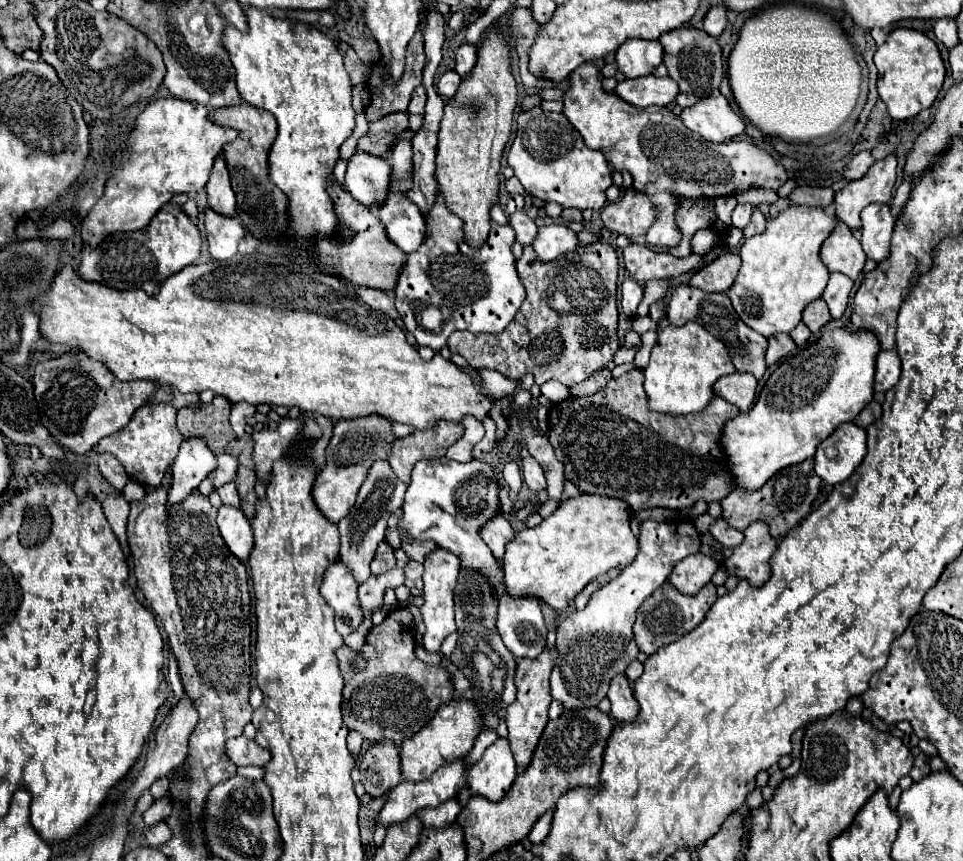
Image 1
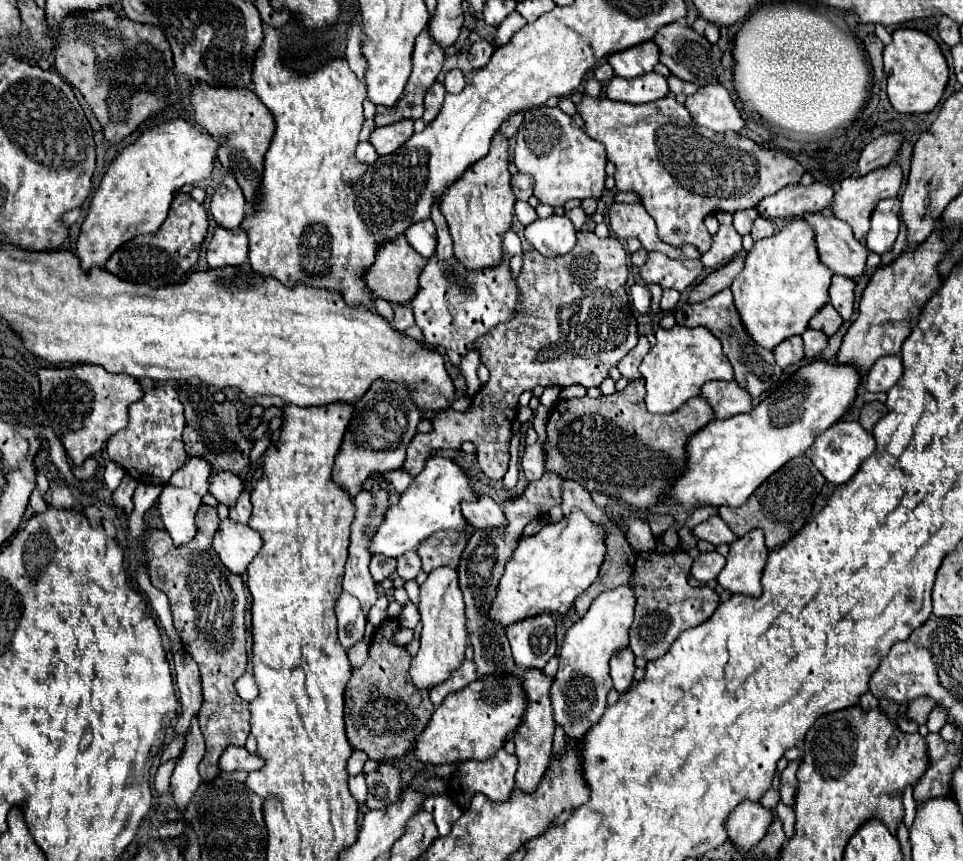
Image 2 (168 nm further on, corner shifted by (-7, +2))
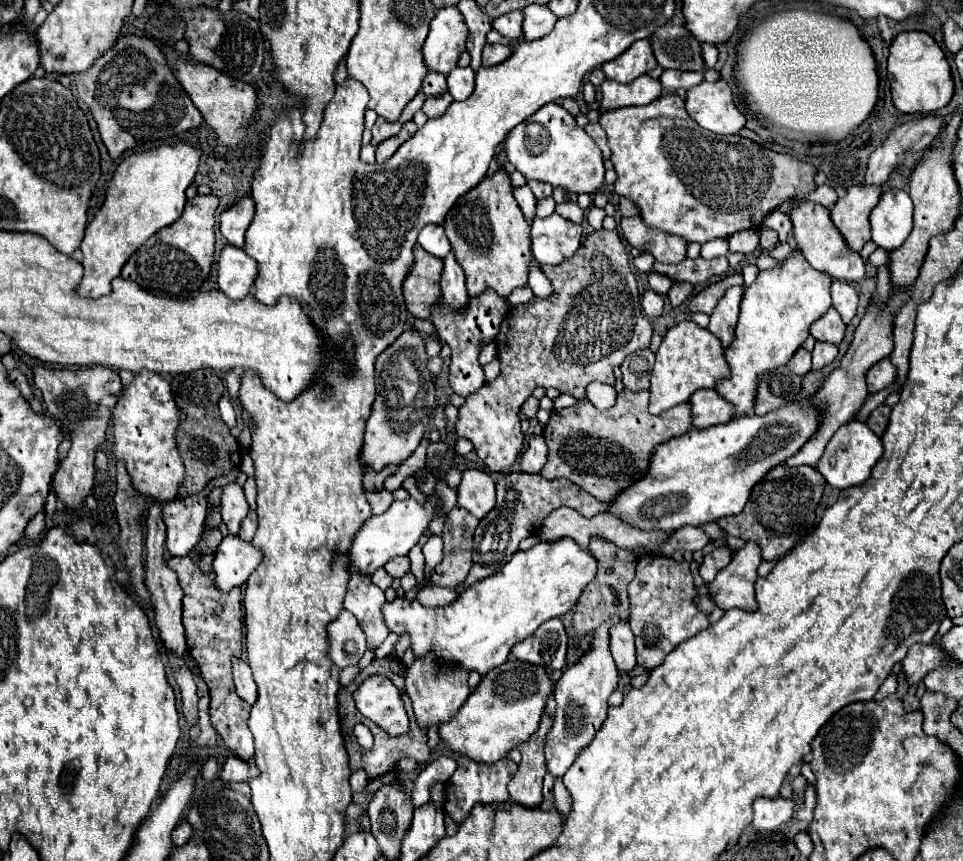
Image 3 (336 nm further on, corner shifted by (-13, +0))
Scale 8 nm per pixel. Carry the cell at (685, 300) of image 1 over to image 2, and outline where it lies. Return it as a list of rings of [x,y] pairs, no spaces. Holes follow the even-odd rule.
[[[720,291],[714,297],[702,301],[702,303],[682,303],[674,309],[674,317],[680,325],[686,327],[706,327],[708,331],[714,333],[714,337],[720,339],[726,357],[730,359],[732,367],[734,367],[734,379],[740,387],[744,387],[754,399],[760,397],[764,391],[772,391],[776,387],[776,383],[780,383],[782,379],[782,369],[776,365],[774,361],[774,353],[768,349],[762,349],[758,343],[754,343],[754,339],[746,333],[740,313],[734,307],[732,301],[732,291]]]

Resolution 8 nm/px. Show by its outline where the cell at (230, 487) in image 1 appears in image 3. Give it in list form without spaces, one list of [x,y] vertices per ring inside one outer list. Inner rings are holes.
[[[250,511],[248,517],[242,521],[242,527],[240,527],[240,533],[238,537],[242,537],[244,541],[252,541],[254,533],[256,533],[256,527],[258,527],[258,521],[256,521],[256,513]]]

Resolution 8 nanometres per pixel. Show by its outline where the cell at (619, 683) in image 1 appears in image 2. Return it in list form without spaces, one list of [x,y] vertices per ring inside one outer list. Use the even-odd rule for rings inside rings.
[[[624,649],[610,659],[610,675],[614,681],[614,689],[618,693],[624,693],[632,687],[634,671],[636,671],[636,665],[634,665],[634,655],[630,649]]]

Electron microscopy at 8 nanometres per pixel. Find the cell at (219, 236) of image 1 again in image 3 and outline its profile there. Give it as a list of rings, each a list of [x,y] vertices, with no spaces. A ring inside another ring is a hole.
[[[226,245],[218,261],[218,287],[232,301],[240,301],[250,295],[258,267],[242,249]]]

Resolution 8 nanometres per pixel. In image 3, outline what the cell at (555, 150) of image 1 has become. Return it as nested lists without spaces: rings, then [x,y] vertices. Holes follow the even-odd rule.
[[[546,103],[528,121],[520,123],[504,139],[508,161],[526,179],[538,179],[572,193],[596,193],[604,181],[602,153],[592,137],[576,125],[576,119],[558,103]]]

